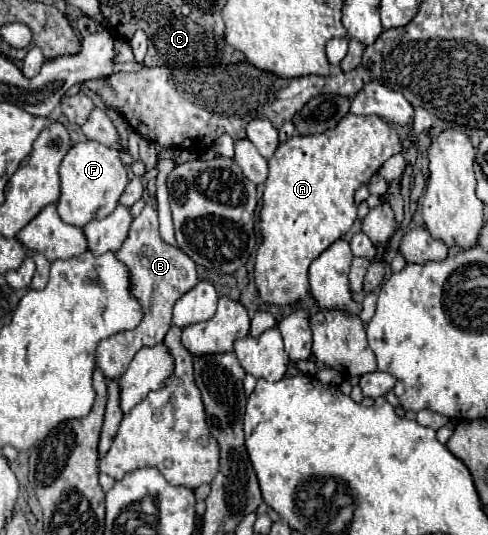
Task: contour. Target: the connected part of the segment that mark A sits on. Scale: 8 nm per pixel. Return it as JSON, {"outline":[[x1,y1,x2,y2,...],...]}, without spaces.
{"outline":[[345,115,335,129,327,129,319,135,293,135,281,143,275,155,269,159,269,177,263,187,263,209,261,209,261,233,263,243,257,249,255,261,255,285,259,297,265,303,279,307,295,305,307,295,309,289,309,265,315,261,329,245,345,237,357,219,353,195,355,191,369,183,379,167,393,155,401,153,403,145,395,129,377,115]]}

